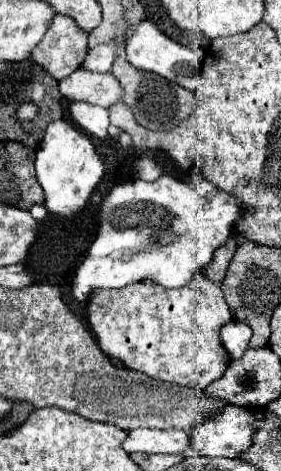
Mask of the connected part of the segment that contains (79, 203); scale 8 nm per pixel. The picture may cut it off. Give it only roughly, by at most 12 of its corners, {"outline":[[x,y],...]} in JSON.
{"outline":[[68,121],[48,123],[36,177],[48,213],[80,213],[106,165]]}

